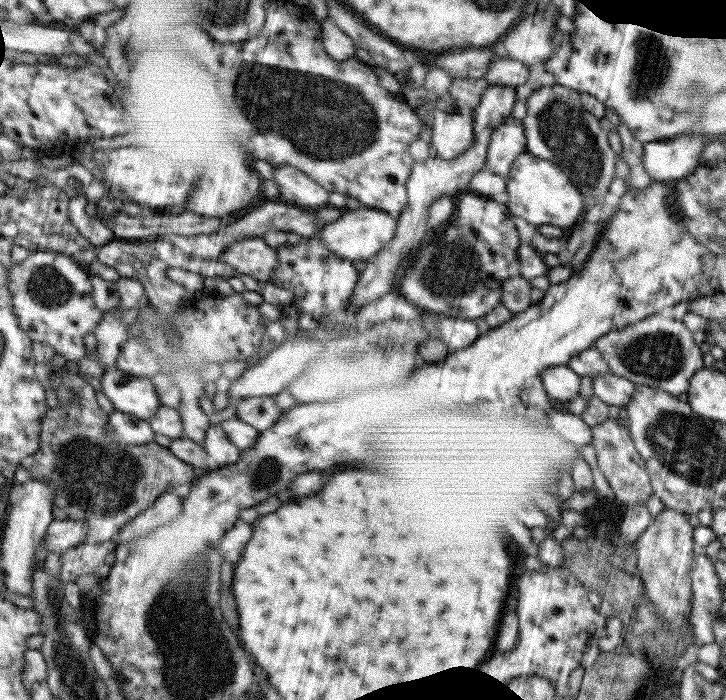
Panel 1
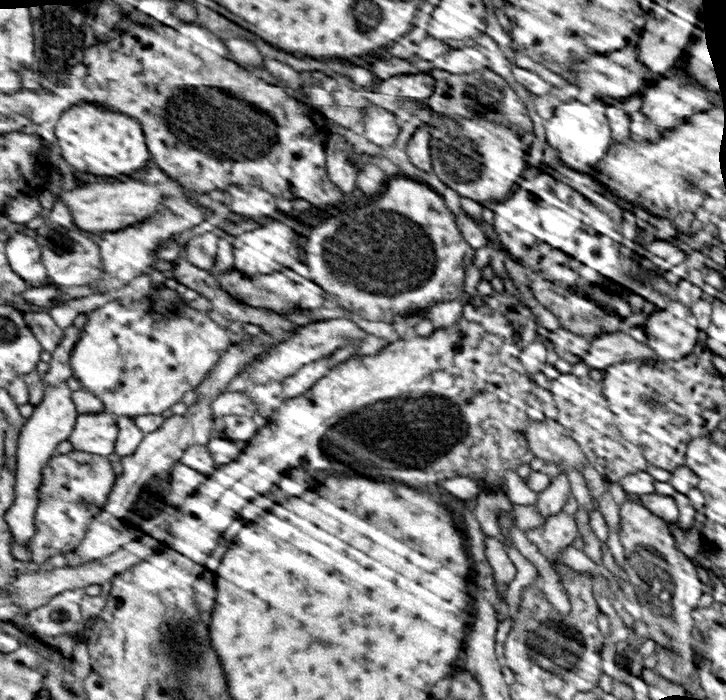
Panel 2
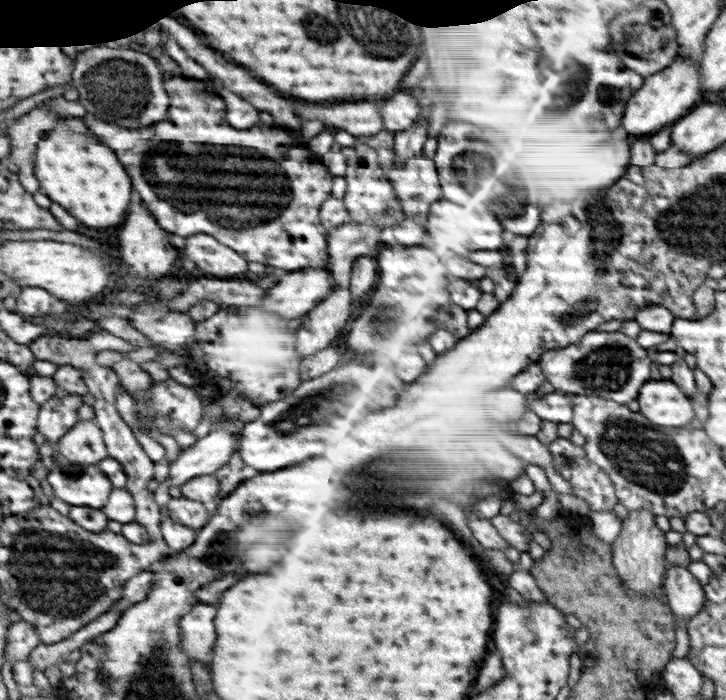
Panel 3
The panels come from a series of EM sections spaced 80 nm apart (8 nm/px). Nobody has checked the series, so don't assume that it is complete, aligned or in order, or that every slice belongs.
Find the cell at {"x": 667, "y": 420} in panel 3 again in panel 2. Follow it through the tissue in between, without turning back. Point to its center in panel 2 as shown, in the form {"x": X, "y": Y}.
{"x": 672, "y": 333}

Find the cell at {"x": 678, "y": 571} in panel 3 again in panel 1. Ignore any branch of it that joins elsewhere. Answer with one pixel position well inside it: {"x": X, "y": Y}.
{"x": 706, "y": 586}

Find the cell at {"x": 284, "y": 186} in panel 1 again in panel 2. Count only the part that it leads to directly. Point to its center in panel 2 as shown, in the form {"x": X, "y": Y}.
{"x": 246, "y": 201}

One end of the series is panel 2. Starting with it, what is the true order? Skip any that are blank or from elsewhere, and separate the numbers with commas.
2, 1, 3

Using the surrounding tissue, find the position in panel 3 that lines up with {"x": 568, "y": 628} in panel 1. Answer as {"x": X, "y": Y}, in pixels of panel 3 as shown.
{"x": 547, "y": 648}

